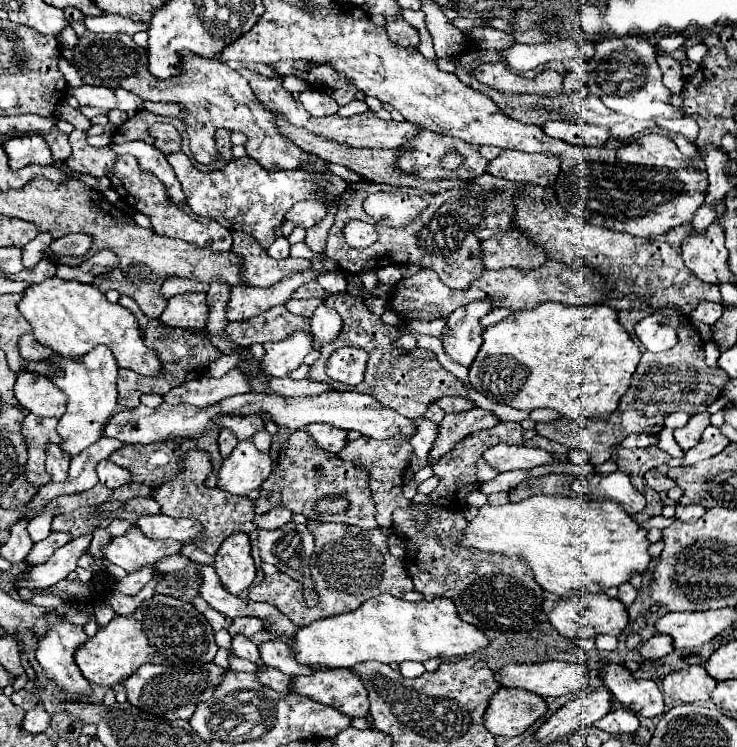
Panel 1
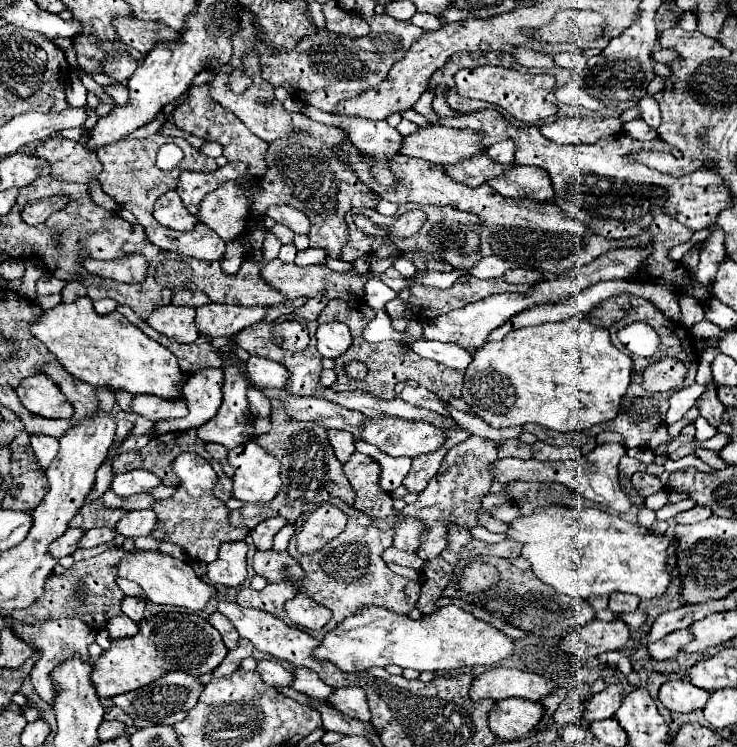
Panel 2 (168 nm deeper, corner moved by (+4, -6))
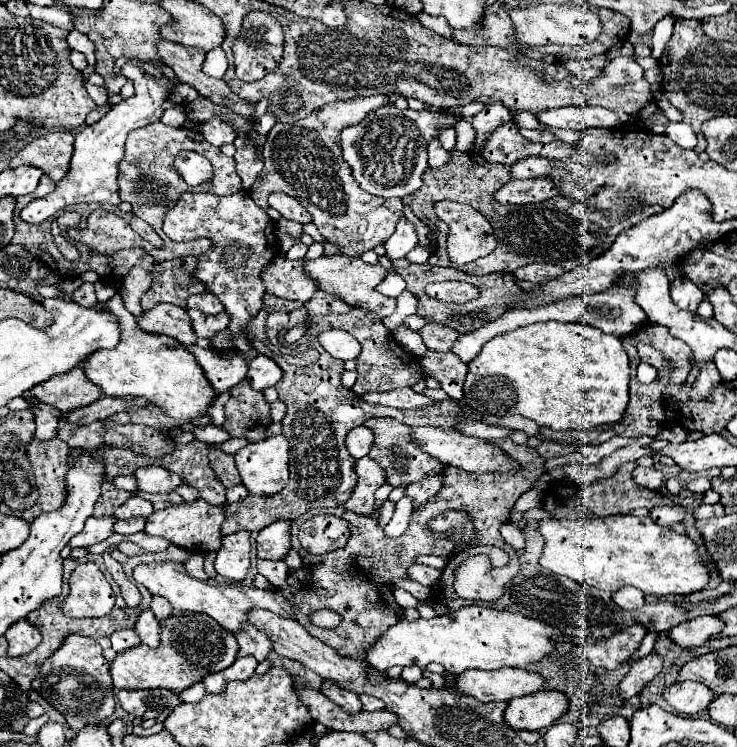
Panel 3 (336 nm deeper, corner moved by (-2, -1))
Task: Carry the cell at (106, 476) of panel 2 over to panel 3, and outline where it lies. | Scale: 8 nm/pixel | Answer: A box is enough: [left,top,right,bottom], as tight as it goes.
[111,475,137,491]

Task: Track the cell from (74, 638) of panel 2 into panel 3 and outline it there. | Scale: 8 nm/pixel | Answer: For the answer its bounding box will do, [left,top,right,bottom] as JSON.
[33,635,115,731]

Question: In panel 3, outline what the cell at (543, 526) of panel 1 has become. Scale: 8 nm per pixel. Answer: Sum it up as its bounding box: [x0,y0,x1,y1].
[537,515,709,595]

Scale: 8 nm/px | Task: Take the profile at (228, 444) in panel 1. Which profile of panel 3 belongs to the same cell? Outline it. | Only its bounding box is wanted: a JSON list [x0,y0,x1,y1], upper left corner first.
[209,447,241,487]

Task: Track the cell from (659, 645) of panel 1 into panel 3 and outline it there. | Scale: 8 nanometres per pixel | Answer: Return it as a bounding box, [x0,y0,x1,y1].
[667,615,721,649]

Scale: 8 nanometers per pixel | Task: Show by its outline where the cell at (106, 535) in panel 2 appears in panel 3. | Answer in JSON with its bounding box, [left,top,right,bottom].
[113,517,145,535]

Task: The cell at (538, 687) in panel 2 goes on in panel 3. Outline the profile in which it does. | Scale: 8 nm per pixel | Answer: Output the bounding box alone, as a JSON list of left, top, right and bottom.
[455,667,545,703]

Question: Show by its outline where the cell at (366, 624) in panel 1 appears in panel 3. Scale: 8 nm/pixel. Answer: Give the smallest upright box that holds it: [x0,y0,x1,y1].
[365,605,557,675]

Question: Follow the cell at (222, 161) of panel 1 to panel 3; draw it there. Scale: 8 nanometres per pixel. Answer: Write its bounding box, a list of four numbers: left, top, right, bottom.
[9,131,73,181]

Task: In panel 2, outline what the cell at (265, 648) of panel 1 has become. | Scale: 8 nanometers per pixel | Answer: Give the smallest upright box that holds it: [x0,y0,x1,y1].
[293,668,333,700]

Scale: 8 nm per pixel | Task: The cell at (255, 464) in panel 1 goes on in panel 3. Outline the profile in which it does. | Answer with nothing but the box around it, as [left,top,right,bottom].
[235,435,289,495]

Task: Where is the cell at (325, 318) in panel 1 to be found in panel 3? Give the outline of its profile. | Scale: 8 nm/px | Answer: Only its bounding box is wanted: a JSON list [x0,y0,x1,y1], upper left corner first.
[319,329,359,361]

